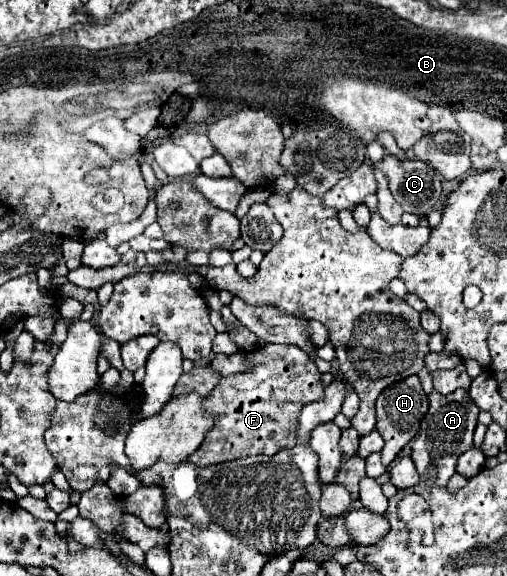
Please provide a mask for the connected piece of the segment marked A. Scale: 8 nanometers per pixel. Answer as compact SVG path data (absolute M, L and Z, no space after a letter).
M458 389L450 395L442 395L438 391L432 391L428 395L430 409L424 415L420 423L420 431L412 445L412 461L420 473L420 479L426 485L440 485L444 487L448 479L456 473L456 461L460 453L472 447L472 435L478 423L478 405L470 399L468 391Z

